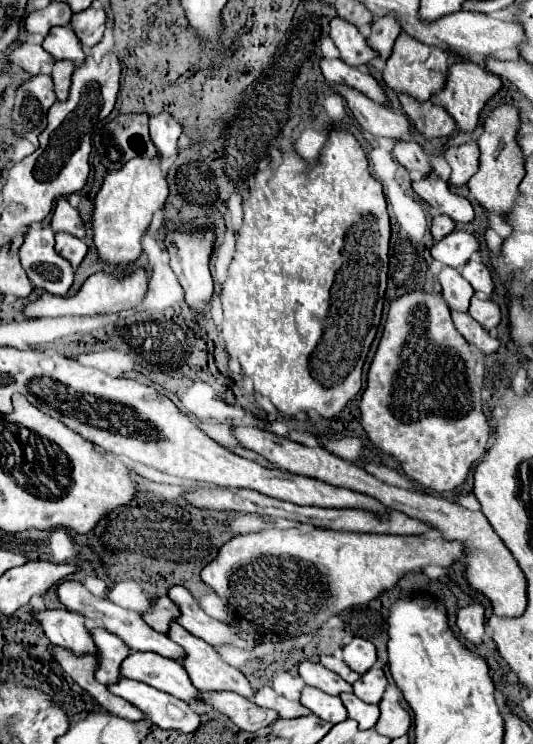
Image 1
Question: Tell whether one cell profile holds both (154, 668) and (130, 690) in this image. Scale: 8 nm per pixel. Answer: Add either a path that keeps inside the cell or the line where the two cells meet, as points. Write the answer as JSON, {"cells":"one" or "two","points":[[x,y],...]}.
{"cells":"two","points":[[121,677],[148,684],[161,692],[167,692],[167,694],[176,696],[193,705]]}

